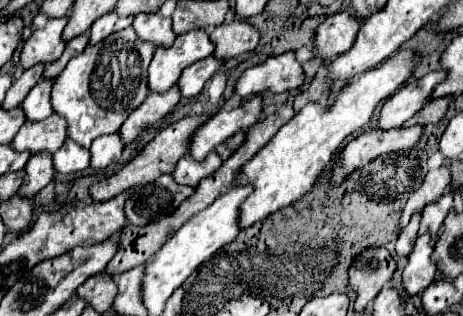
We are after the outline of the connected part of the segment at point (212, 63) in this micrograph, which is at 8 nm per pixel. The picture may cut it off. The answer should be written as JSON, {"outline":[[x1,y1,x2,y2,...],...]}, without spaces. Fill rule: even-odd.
{"outline":[[213,56,203,58,203,60,191,64,191,66,181,74,181,78,179,78,179,82,177,82,177,86,179,86,179,90,181,90,181,96,185,96,185,98,195,98,195,96,199,96,201,90,203,90,203,86,205,86,205,82,221,68,221,64,223,64,223,62,217,60,217,58,213,58]]}

